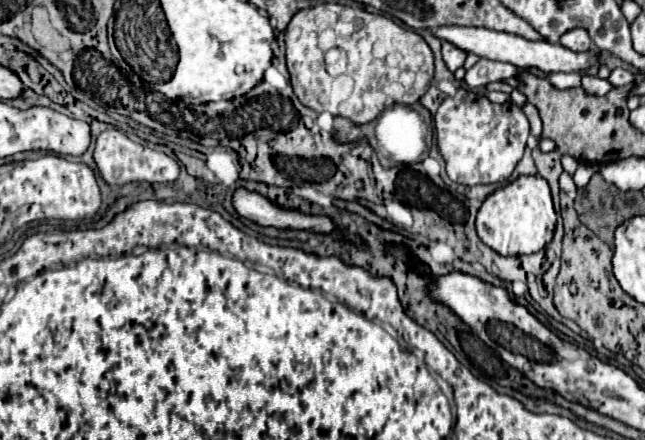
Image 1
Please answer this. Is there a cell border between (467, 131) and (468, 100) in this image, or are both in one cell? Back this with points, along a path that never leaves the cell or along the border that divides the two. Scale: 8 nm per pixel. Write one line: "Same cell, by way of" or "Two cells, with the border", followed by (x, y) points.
Same cell, by way of (471, 116)

